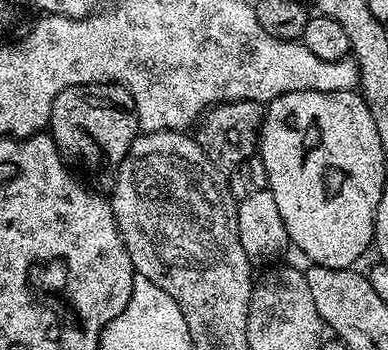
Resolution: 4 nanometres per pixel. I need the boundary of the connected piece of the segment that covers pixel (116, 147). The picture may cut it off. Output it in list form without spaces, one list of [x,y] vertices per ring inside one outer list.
[[[79,84],[64,88],[54,98],[54,106],[50,110],[47,131],[52,141],[60,147],[65,157],[77,156],[88,168],[97,168],[100,172],[111,173],[120,167],[126,158],[130,146],[136,141],[141,131],[138,114],[134,106],[134,98],[120,84]]]

